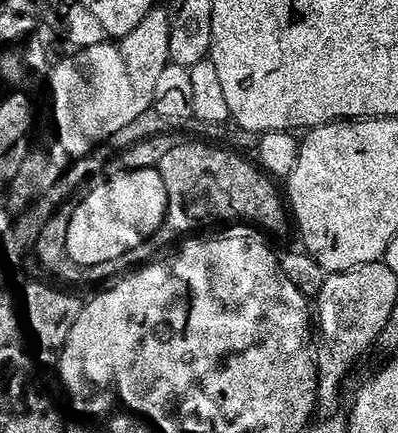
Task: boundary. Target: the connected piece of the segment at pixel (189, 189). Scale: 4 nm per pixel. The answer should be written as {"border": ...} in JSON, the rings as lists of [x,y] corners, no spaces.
{"border":[[[178,142],[175,146],[168,147],[156,162],[156,168],[160,172],[160,178],[164,180],[164,186],[169,196],[166,205],[166,219],[160,224],[156,241],[162,246],[168,245],[169,242],[177,243],[183,236],[193,235],[197,231],[194,230],[197,226],[210,226],[213,222],[245,224],[247,227],[257,228],[259,231],[267,230],[267,232],[262,231],[267,235],[284,233],[286,222],[288,226],[288,206],[284,201],[283,191],[279,187],[278,190],[274,187],[275,179],[267,174],[261,166],[255,164],[251,159],[250,162],[238,154],[233,154],[230,150],[225,150],[222,146],[209,146],[206,142]]]}

